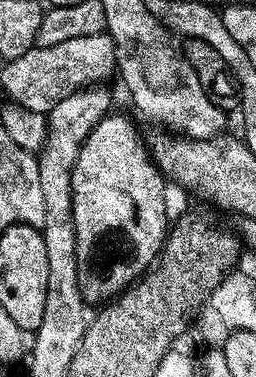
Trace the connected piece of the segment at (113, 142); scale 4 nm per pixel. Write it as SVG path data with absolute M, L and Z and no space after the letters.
M117 112L107 114L100 120L100 124L96 124L96 128L92 128L88 140L84 140L84 144L80 148L80 156L76 156L76 164L70 175L72 176L72 220L76 228L79 292L82 294L82 301L86 304L91 304L91 302L105 304L135 285L153 267L158 255L161 254L162 244L168 237L168 221L166 222L166 186L168 187L168 182L162 171L151 160L147 147L146 150L142 147L133 124L124 115L117 114Z

